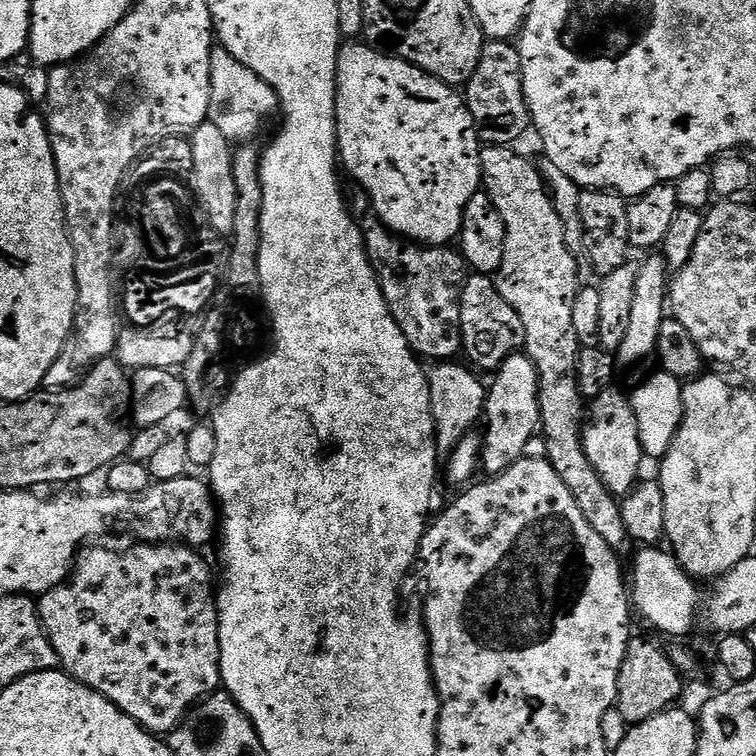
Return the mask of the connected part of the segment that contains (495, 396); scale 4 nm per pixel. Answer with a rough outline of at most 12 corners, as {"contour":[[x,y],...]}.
{"contour":[[526,354],[495,369],[480,463],[497,476],[540,427],[540,375]]}

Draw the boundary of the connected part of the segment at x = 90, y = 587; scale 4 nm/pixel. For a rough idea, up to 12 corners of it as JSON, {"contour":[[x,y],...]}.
{"contour":[[88,546],[38,600],[59,667],[153,734],[221,687],[214,572]]}

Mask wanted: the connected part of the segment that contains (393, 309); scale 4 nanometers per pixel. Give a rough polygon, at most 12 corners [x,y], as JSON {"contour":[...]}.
{"contour":[[363,229],[386,306],[417,357],[462,352],[463,256]]}

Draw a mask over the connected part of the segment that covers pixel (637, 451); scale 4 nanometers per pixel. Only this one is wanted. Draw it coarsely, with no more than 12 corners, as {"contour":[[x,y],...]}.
{"contour":[[627,395],[591,401],[584,453],[608,491],[623,498],[646,460]]}

